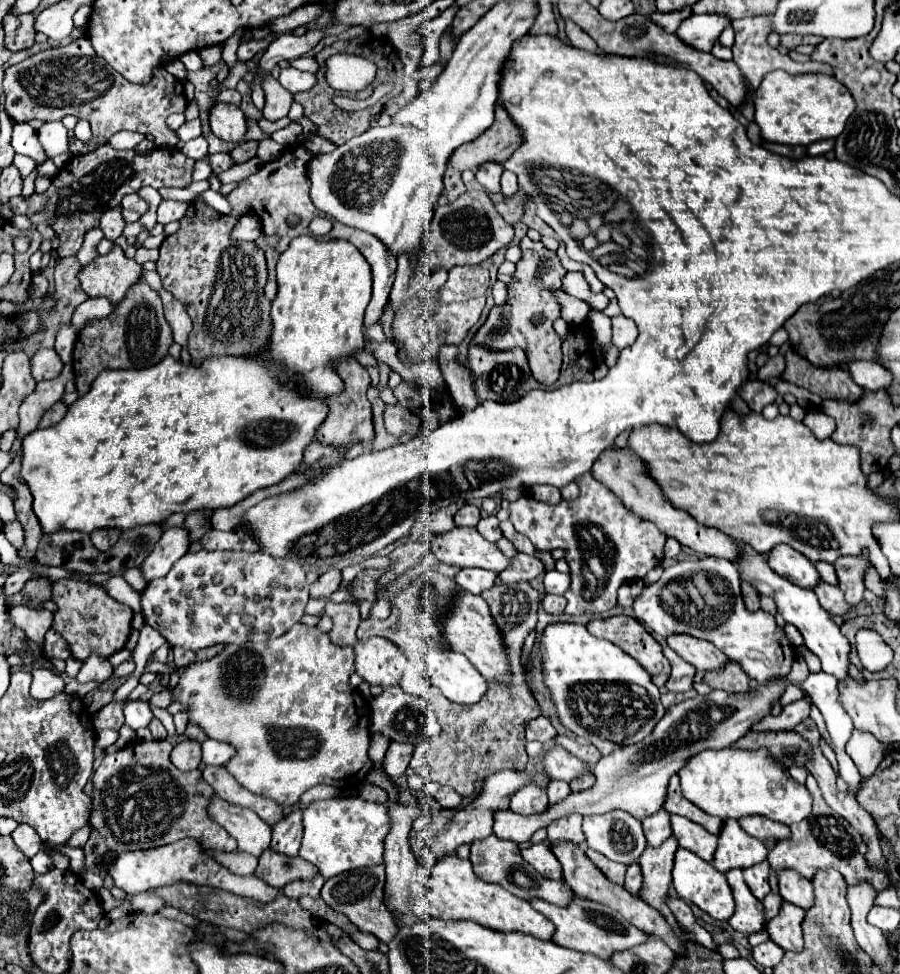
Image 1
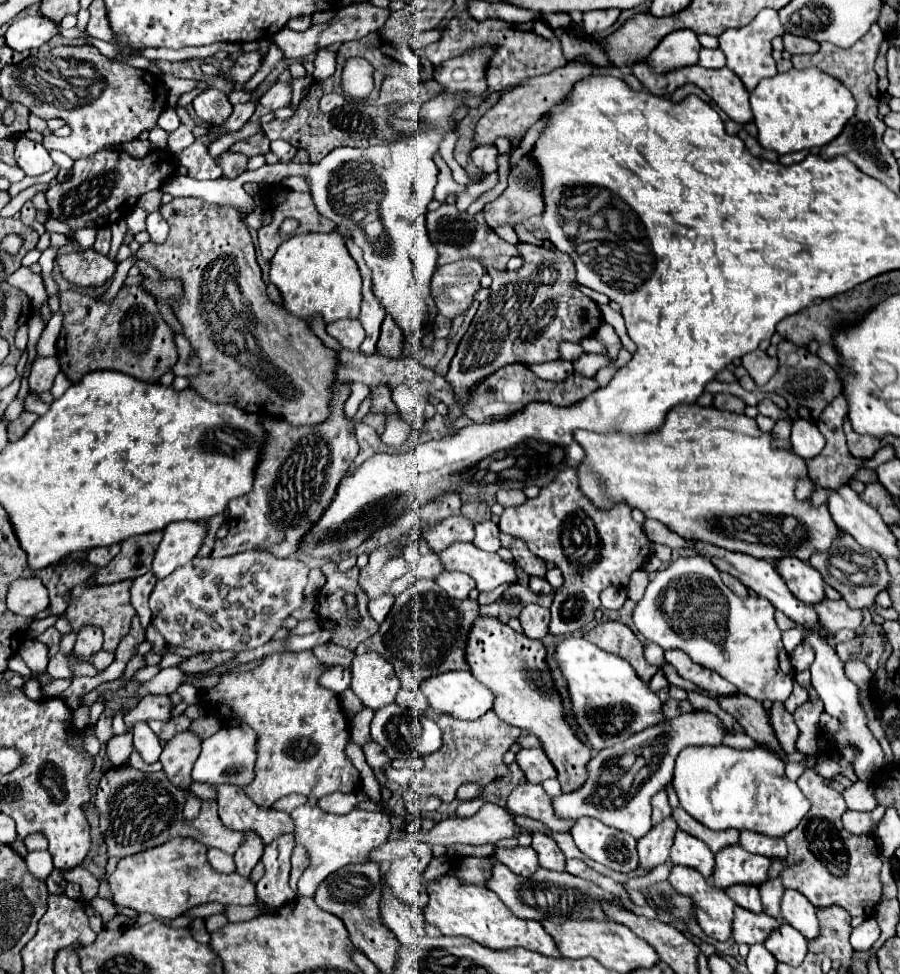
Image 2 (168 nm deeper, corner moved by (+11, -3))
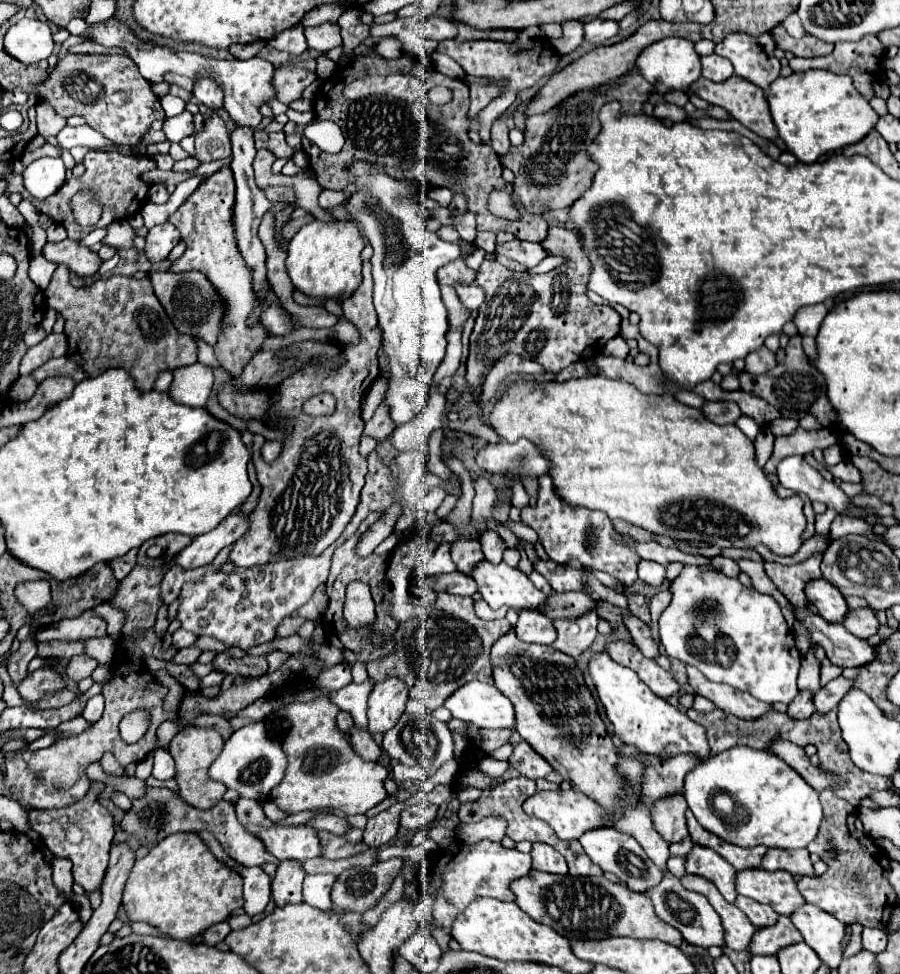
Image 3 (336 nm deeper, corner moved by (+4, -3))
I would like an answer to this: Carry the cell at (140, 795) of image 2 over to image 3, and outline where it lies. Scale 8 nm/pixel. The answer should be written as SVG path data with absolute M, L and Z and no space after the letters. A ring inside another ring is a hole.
M148 788L146 796L140 800L132 800L134 808L130 812L126 812L124 820L122 820L122 828L128 834L136 834L136 838L140 840L140 844L156 844L158 840L164 840L170 834L176 832L202 832L208 830L216 836L216 840L222 844L224 852L236 860L242 866L262 866L264 862L272 862L278 864L278 858L272 856L266 848L264 842L256 836L252 836L236 818L236 810L234 804L222 800L220 804L216 804L214 808L208 810L200 810L200 808L192 808L186 802L182 802L178 798L178 794L170 792L168 788Z

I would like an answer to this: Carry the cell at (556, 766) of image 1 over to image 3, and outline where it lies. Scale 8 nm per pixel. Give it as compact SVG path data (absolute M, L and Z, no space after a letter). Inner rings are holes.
M524 740L514 746L514 752L510 754L508 762L510 762L510 766L516 768L522 776L532 778L532 780L544 778L546 774L552 772L552 766L548 766L548 762L544 762L544 758L540 758L540 756L532 750L532 746L528 746L528 742L524 742Z

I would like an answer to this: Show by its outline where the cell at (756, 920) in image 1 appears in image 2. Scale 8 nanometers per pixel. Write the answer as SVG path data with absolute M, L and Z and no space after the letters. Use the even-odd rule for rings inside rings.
M735 906L735 918L733 918L733 940L745 942L745 944L759 944L765 942L765 938L779 926L779 920L769 918L767 914L755 914L741 906Z

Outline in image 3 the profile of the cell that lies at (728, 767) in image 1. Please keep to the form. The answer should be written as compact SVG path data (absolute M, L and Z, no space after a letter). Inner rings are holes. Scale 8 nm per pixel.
M734 746L724 754L708 758L708 762L700 762L698 768L686 774L684 798L702 828L716 834L724 842L742 848L754 848L758 844L782 850L806 848L816 838L822 820L818 792L774 752L754 750L750 746ZM718 790L728 792L736 802L744 806L748 812L746 822L730 824L728 818L714 812L712 800Z

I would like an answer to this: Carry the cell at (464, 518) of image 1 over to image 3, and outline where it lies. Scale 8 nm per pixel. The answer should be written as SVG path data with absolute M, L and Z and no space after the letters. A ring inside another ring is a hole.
M460 538L460 540L452 542L452 560L454 560L458 572L470 574L474 570L474 566L480 560L484 560L484 554L480 550L480 542L468 540L468 538Z

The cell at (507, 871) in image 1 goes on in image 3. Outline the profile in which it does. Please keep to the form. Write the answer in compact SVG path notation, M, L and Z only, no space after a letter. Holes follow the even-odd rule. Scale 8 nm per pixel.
M532 870L532 874L512 882L512 892L516 894L516 904L532 920L550 926L568 940L602 940L612 936L630 936L638 940L662 940L676 948L680 948L682 944L680 932L670 930L670 926L664 926L664 922L656 918L648 896L636 894L624 884L614 884L604 876L572 878L570 874L554 876Z

